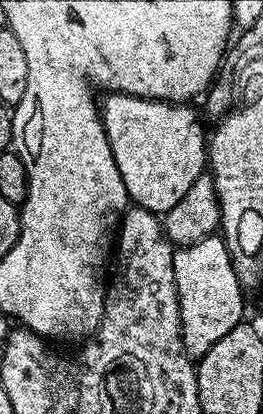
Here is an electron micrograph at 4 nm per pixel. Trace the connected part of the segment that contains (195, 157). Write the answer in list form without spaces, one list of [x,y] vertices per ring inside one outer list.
[[[108,93],[105,101],[99,106],[100,119],[110,143],[110,151],[114,155],[114,163],[118,163],[118,175],[122,175],[124,192],[133,206],[145,209],[157,215],[163,215],[186,196],[186,191],[194,187],[199,177],[206,173],[206,129],[200,126],[202,117],[188,103],[175,101],[151,101],[145,97],[131,97],[125,93]]]

